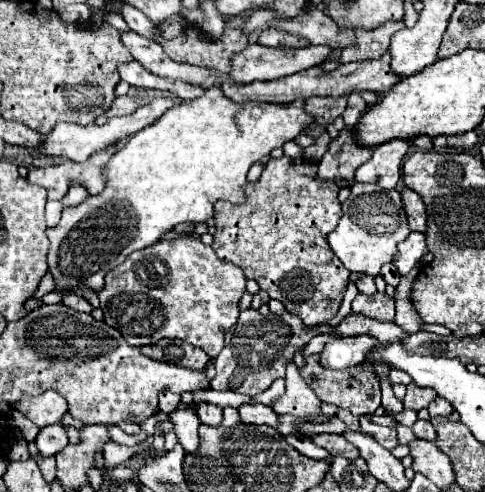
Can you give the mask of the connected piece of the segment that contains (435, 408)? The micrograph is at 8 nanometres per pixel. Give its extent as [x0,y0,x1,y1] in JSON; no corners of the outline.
[428,397,454,417]

